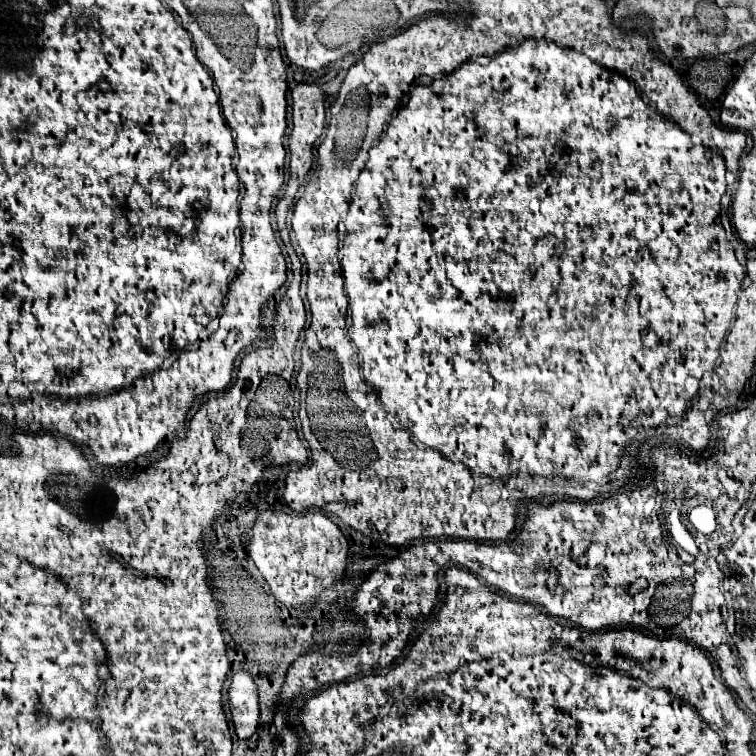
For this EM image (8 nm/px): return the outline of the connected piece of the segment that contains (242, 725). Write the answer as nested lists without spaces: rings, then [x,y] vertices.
[[[244,669],[232,671],[232,681],[228,687],[228,709],[232,713],[236,735],[240,739],[250,739],[260,725],[260,701],[258,685]]]

